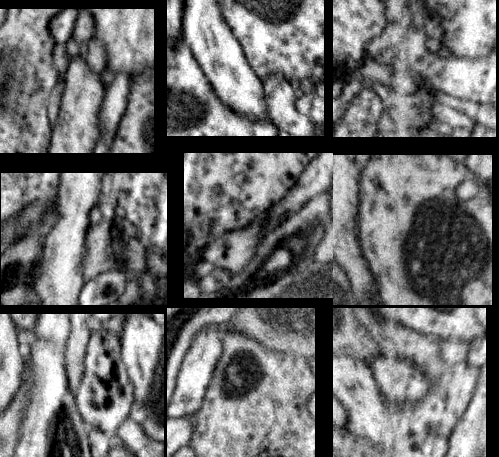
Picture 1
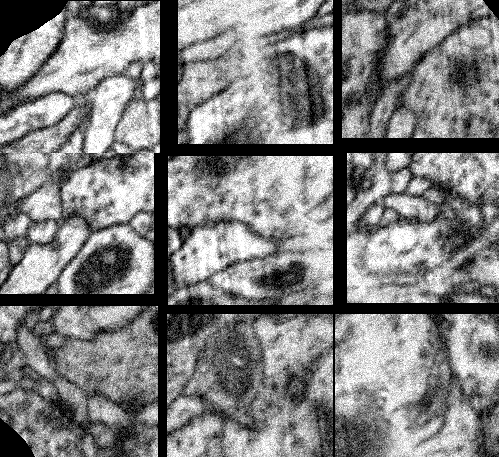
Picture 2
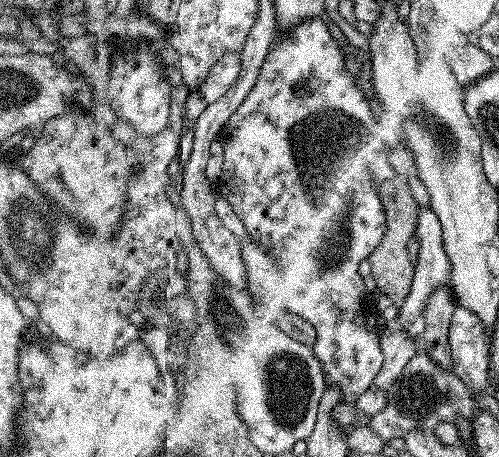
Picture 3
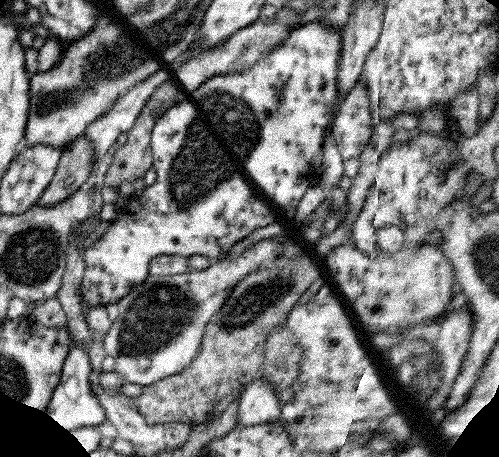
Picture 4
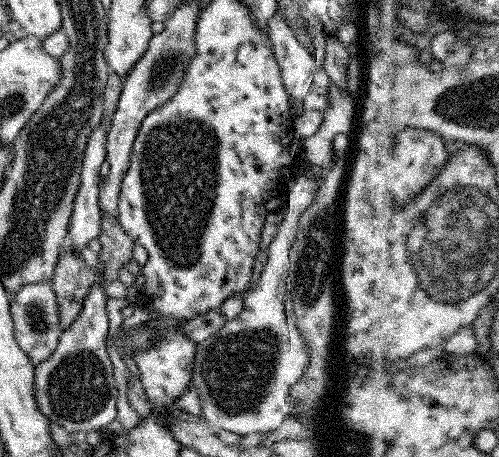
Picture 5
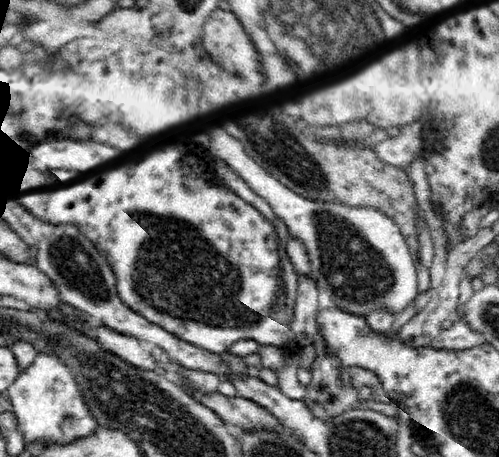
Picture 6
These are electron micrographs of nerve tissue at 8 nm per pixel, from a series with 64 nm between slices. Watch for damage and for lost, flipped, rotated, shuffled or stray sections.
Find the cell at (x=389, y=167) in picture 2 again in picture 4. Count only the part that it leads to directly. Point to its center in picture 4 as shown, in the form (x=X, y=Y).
(x=352, y=127)

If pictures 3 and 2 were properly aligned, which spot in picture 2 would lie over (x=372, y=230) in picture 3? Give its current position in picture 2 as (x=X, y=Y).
(x=204, y=111)

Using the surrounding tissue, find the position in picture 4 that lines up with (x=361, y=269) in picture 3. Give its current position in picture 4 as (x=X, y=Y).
(x=150, y=179)

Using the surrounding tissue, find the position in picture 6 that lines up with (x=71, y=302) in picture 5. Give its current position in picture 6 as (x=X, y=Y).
(x=274, y=429)

